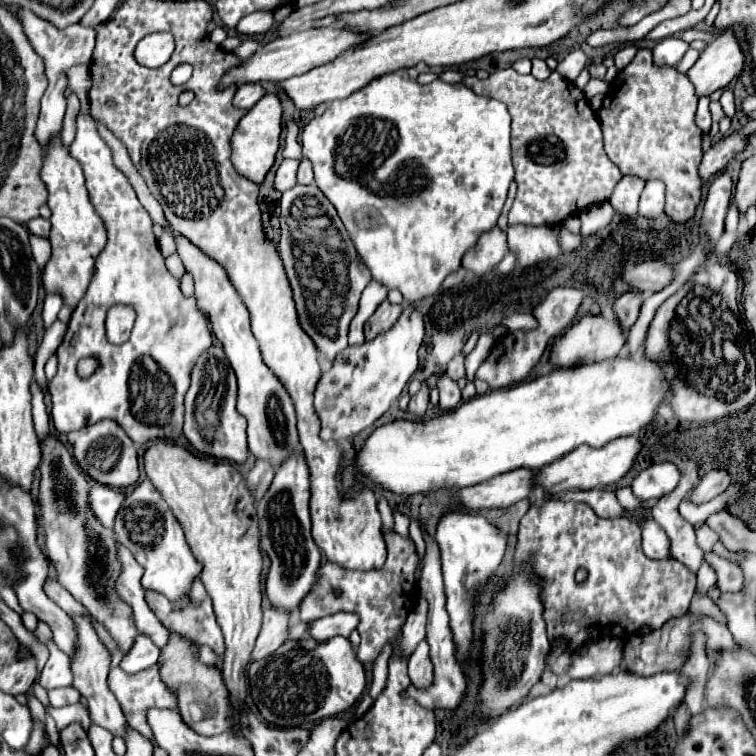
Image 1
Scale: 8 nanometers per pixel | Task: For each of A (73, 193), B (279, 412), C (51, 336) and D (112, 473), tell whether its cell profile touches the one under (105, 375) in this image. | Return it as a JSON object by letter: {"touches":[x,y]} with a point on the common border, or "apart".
{"A":{"touches":[96,214]},"B":{"touches":[205,317]},"C":{"touches":[62,339]},"D":{"touches":[114,422]}}

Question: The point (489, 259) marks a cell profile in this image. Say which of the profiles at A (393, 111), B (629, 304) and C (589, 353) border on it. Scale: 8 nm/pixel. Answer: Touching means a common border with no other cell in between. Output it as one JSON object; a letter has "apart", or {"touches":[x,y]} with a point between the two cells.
{"A":{"touches":[476,243]},"B":"apart","C":"apart"}

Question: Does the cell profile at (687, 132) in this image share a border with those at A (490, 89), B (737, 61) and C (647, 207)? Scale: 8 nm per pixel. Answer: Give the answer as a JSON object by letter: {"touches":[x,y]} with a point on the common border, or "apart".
{"A":{"touches":[603,147]},"B":{"touches":[692,84]},"C":{"touches":[664,191]}}

